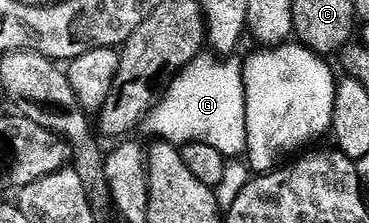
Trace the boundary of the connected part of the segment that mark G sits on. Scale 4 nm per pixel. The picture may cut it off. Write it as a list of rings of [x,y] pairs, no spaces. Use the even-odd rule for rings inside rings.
[[[206,51],[199,53],[177,73],[138,129],[150,139],[164,140],[179,147],[186,143],[207,143],[223,158],[241,158],[249,150],[245,60],[238,55],[222,60]],[[226,137],[234,137],[234,141],[242,141],[242,145],[234,145],[234,149],[230,149],[230,145],[226,145]]]

